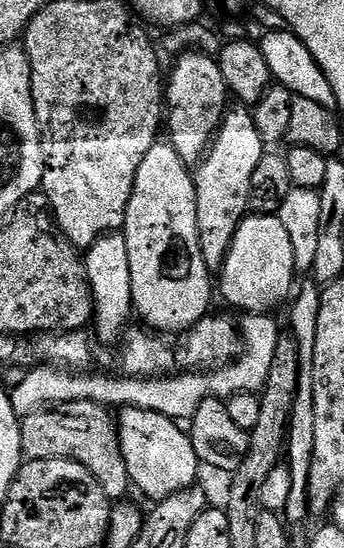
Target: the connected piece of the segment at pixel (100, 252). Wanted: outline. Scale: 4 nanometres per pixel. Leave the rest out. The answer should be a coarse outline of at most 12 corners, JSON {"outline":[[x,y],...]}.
{"outline":[[124,233],[84,251],[101,342],[120,343],[134,317]]}

